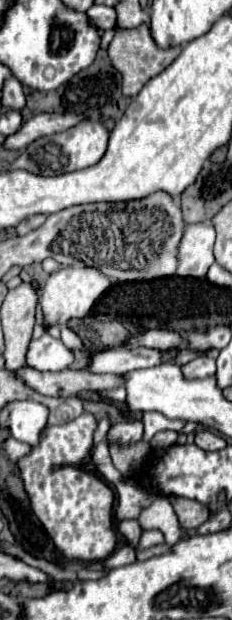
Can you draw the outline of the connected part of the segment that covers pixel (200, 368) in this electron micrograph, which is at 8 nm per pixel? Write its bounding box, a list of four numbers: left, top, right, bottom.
[181,355,215,379]

